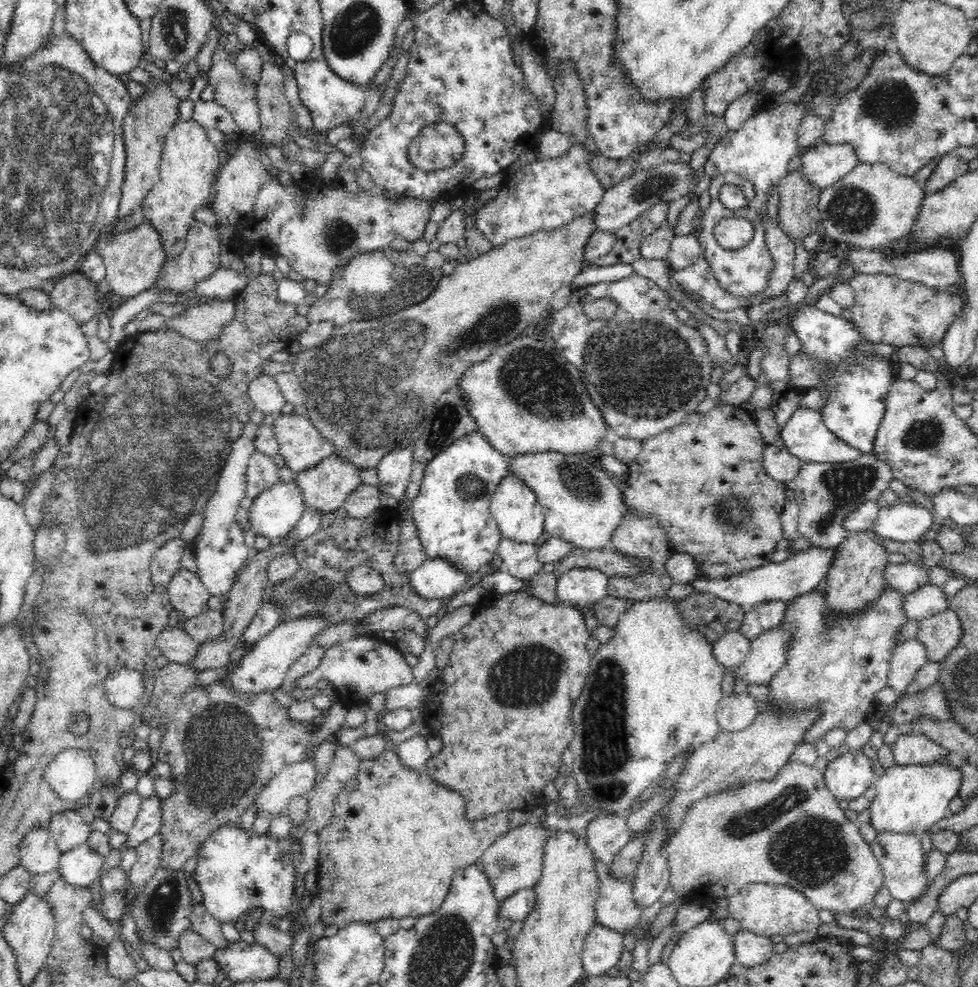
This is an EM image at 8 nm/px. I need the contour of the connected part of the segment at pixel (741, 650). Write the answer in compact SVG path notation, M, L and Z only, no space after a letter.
M730 630L713 644L713 656L727 670L740 666L750 653L751 640L739 630Z

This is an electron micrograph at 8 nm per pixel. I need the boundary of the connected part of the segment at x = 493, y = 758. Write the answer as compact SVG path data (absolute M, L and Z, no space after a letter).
M522 590L500 595L489 592L474 609L471 621L454 634L454 650L452 650L450 656L450 662L440 674L440 682L446 686L446 694L442 696L440 714L436 714L436 718L442 724L448 724L448 726L440 728L440 737L443 741L440 754L431 756L424 769L432 777L432 780L449 790L458 792L464 798L466 818L469 821L482 820L511 808L526 811L528 808L532 808L535 803L544 801L543 789L550 780L554 780L559 775L560 766L563 763L562 752L569 748L569 742L575 734L574 726L572 726L573 721L570 718L572 716L572 706L574 706L574 700L578 700L578 696L584 688L584 680L588 678L592 656L592 652L588 649L592 635L588 633L584 614L578 607L544 602Z

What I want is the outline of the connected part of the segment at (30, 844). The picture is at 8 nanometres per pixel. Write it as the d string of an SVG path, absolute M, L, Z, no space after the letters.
M49 827L30 830L19 847L21 864L31 875L40 875L59 868L63 852L58 848Z

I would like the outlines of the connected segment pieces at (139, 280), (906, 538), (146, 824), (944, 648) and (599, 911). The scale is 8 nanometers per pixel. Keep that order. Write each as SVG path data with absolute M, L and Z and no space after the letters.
M146 220L141 226L133 230L114 235L110 229L102 234L94 251L103 259L105 264L105 279L111 291L116 296L130 298L138 293L154 287L158 274L167 261L167 255L161 242L159 233Z
M898 502L881 507L873 530L881 538L896 542L917 542L926 536L936 516L921 505Z
M159 796L143 799L143 804L138 813L138 818L134 826L127 832L129 836L126 842L120 847L121 850L126 848L138 848L142 842L156 833L160 833L162 826L162 799Z
M949 608L930 618L920 619L916 638L924 644L928 661L942 663L957 648L962 638L958 613Z
M594 858L594 869L600 877L599 896L596 901L596 922L615 932L625 934L626 931L634 930L642 914L641 906L633 899L635 876L626 876L626 878L612 878L606 871L604 864L598 858Z

